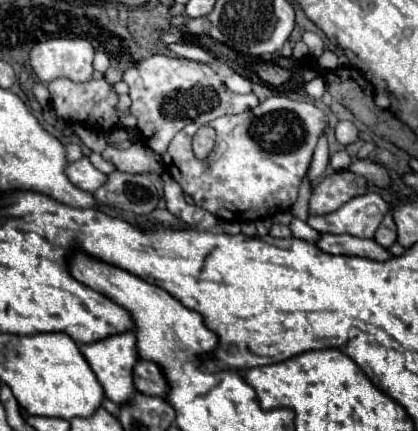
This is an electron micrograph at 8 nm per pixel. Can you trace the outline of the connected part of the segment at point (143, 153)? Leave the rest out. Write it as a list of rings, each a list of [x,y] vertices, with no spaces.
[[[136,141],[128,149],[116,149],[116,147],[106,147],[102,151],[102,157],[110,163],[116,165],[118,171],[140,175],[140,173],[152,173],[152,175],[162,175],[164,163],[162,157],[156,151],[150,151],[146,143]]]

